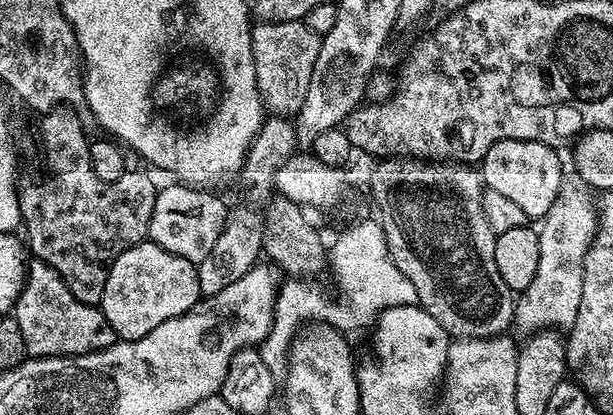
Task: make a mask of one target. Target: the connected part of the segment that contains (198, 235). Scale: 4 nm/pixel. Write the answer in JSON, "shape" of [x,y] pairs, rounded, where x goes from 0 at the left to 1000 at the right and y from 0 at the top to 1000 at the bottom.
{"shape":[[[282,443],[264,448],[254,472],[254,501],[248,501],[243,581],[261,598],[313,634],[326,634],[344,605],[347,583],[367,545],[372,496],[354,477],[354,465],[336,453]]]}

